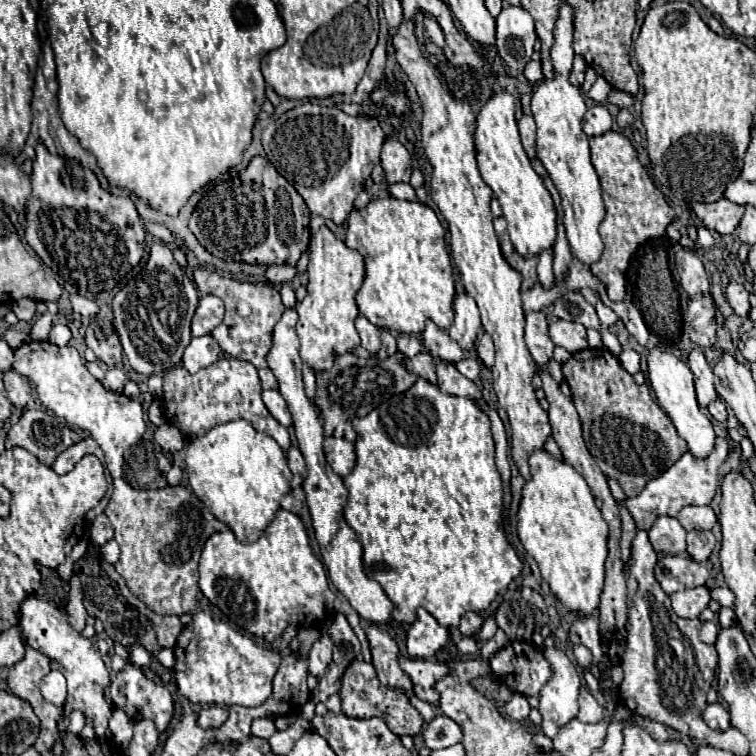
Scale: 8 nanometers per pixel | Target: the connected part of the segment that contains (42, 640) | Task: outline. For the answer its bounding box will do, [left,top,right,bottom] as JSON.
[19,597,113,745]

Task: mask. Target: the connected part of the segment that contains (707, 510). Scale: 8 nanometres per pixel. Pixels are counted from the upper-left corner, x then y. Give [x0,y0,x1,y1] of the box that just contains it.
[679,505,717,531]

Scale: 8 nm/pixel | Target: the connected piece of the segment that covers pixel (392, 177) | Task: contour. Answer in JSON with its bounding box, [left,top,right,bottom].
[381,137,411,183]

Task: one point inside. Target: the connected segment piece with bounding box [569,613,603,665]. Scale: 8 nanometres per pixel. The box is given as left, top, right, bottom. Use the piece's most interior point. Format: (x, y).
(585, 632)

